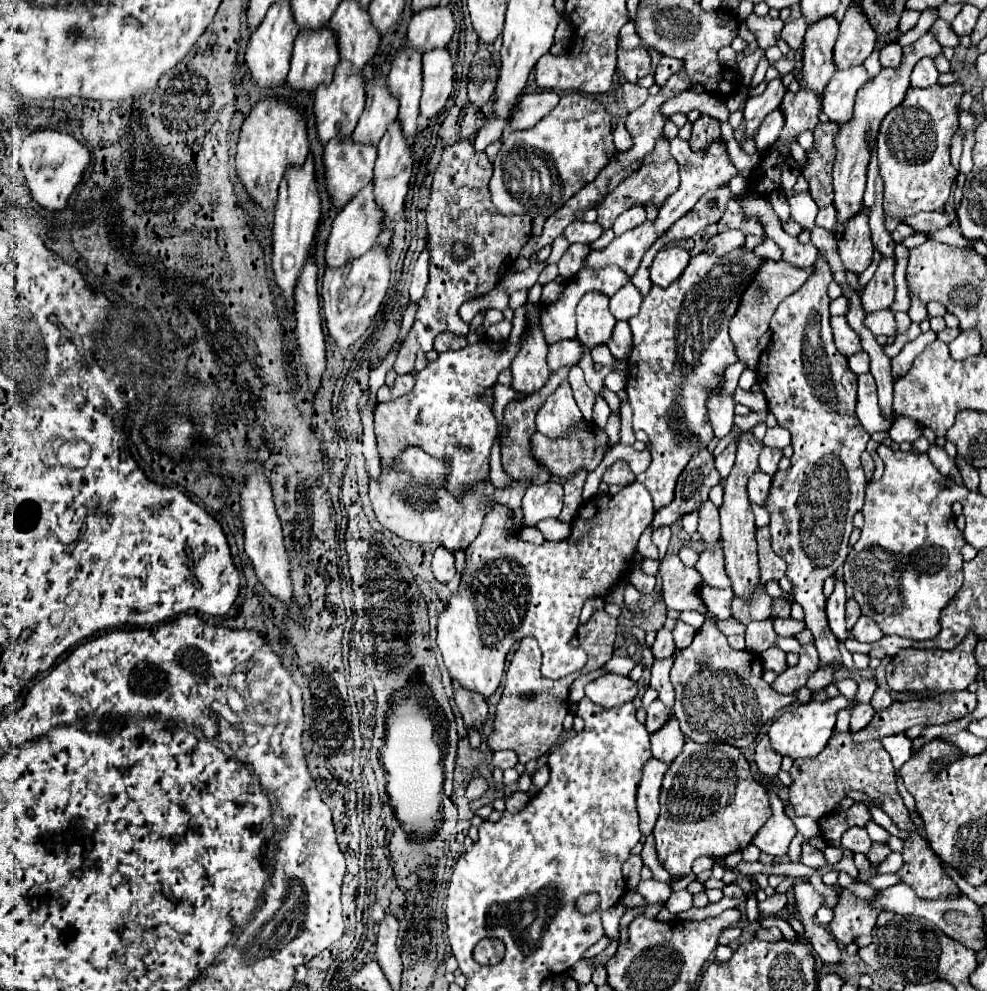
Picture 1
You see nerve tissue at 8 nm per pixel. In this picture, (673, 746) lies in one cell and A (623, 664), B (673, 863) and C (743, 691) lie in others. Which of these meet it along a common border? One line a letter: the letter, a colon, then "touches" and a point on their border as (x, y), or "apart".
A: apart
B: touches (679, 753)
C: touches (679, 724)

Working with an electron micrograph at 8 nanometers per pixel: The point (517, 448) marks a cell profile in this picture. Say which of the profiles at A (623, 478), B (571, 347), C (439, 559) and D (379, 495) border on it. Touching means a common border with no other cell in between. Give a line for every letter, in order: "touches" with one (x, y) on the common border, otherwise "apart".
A: apart
B: touches (560, 367)
C: apart
D: touches (524, 478)

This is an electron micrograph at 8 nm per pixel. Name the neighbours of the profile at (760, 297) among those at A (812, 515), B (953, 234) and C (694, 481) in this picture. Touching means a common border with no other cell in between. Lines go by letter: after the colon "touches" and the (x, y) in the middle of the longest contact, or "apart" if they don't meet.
A: touches (789, 295)
B: apart
C: apart

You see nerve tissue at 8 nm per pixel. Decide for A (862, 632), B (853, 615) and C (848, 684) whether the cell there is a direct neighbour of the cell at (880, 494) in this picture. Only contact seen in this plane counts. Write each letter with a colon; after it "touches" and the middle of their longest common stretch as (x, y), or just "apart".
A: touches (875, 622)
B: touches (858, 605)
C: apart

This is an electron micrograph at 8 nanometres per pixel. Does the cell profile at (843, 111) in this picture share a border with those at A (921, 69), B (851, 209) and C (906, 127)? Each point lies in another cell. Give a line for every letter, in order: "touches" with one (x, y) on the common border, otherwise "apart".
A: apart
B: touches (854, 104)
C: apart

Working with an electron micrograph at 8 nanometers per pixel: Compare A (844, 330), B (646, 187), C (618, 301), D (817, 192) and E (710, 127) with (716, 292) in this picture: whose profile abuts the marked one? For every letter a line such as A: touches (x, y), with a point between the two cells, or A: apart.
A: apart
B: apart
C: touches (639, 309)
D: apart
E: apart

